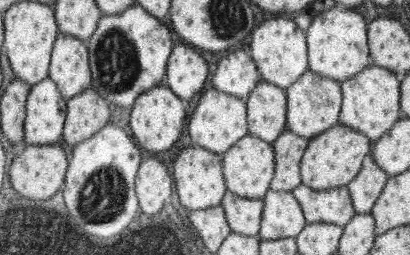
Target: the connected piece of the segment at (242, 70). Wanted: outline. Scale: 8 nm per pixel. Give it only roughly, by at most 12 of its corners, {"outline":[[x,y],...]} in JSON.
{"outline":[[241,48],[219,60],[210,87],[245,99],[259,82]]}

